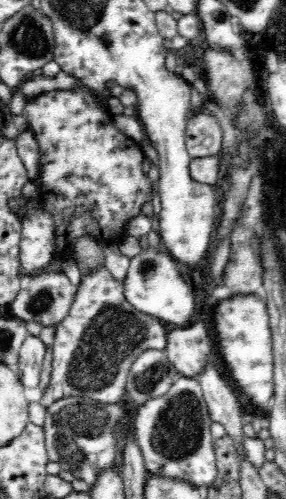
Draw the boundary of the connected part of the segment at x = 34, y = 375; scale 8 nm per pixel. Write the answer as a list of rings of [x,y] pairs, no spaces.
[[[26,333],[19,351],[19,372],[17,375],[23,388],[38,387],[45,348],[46,345],[40,336],[36,337],[32,333]]]

